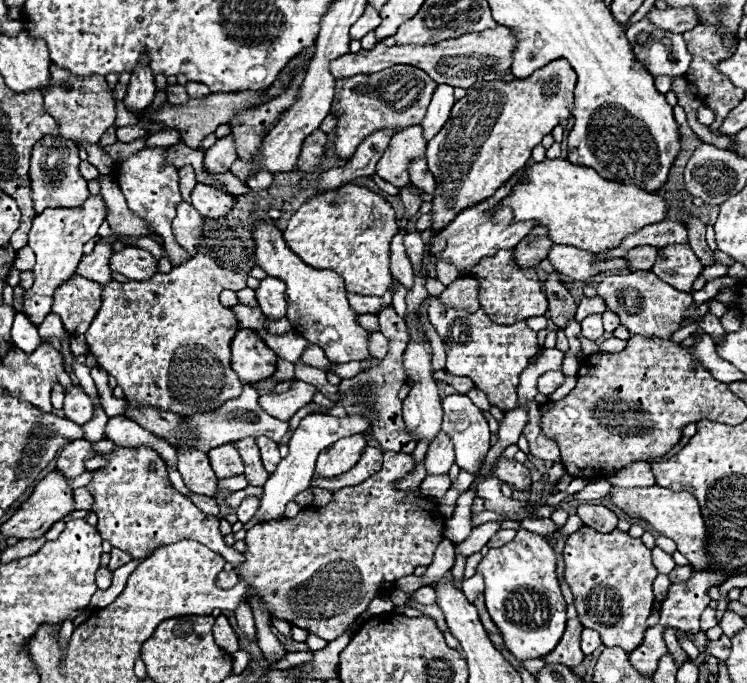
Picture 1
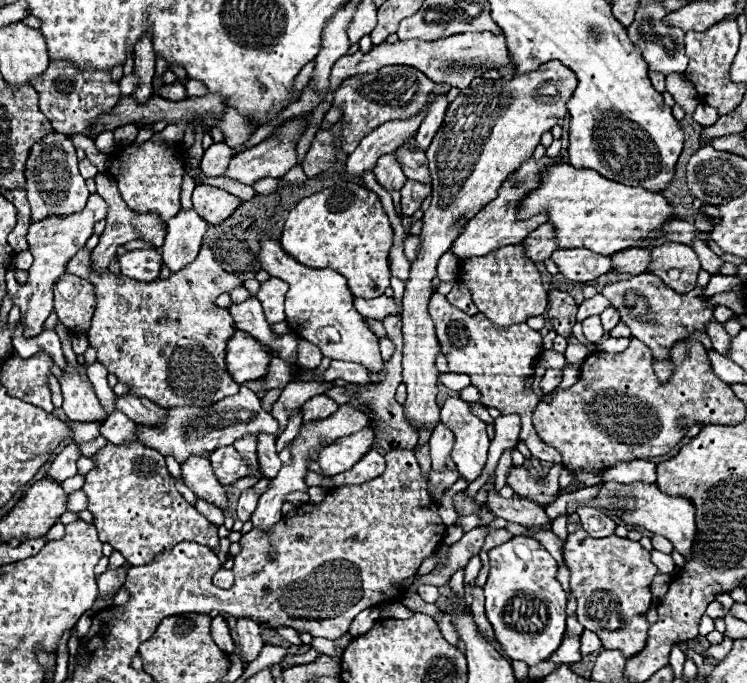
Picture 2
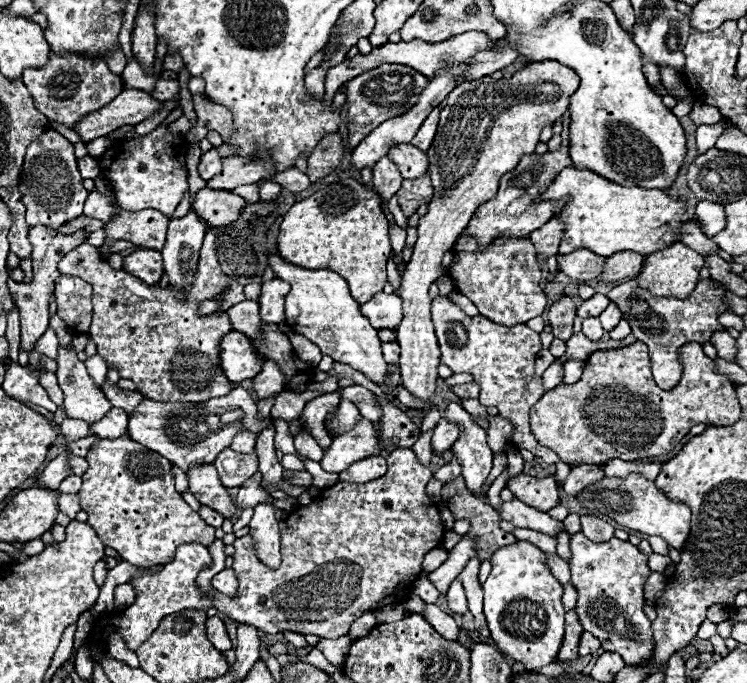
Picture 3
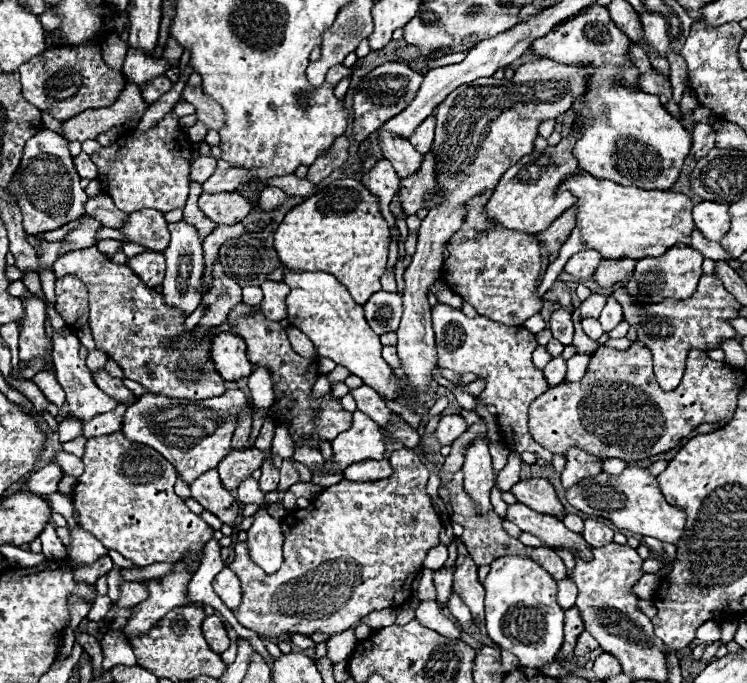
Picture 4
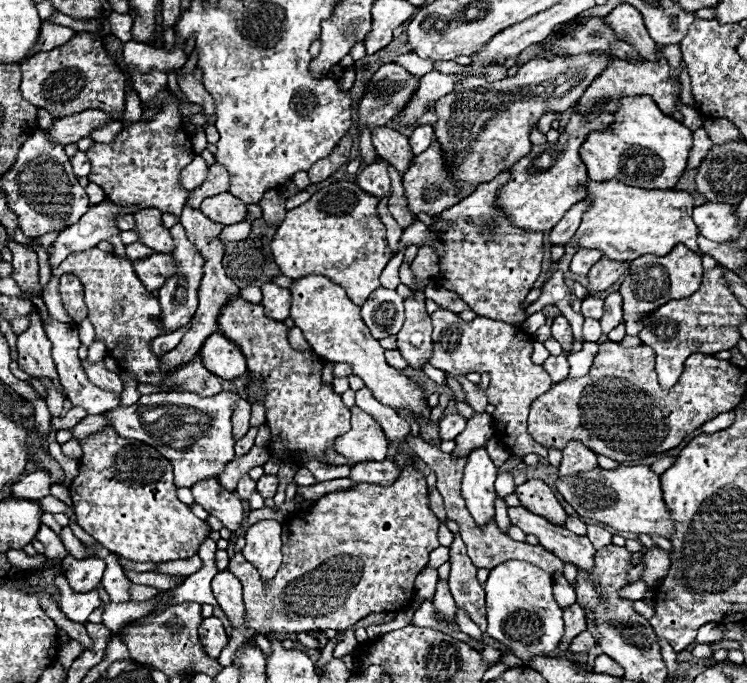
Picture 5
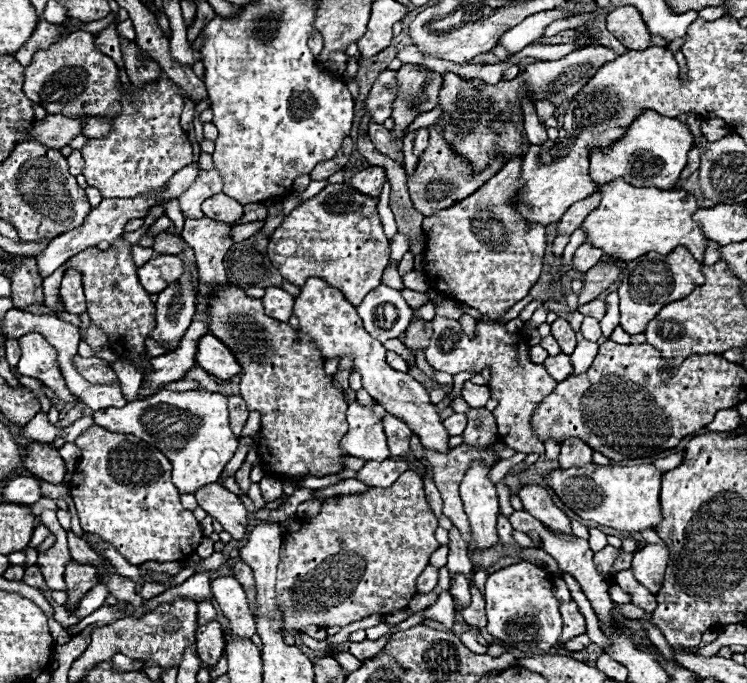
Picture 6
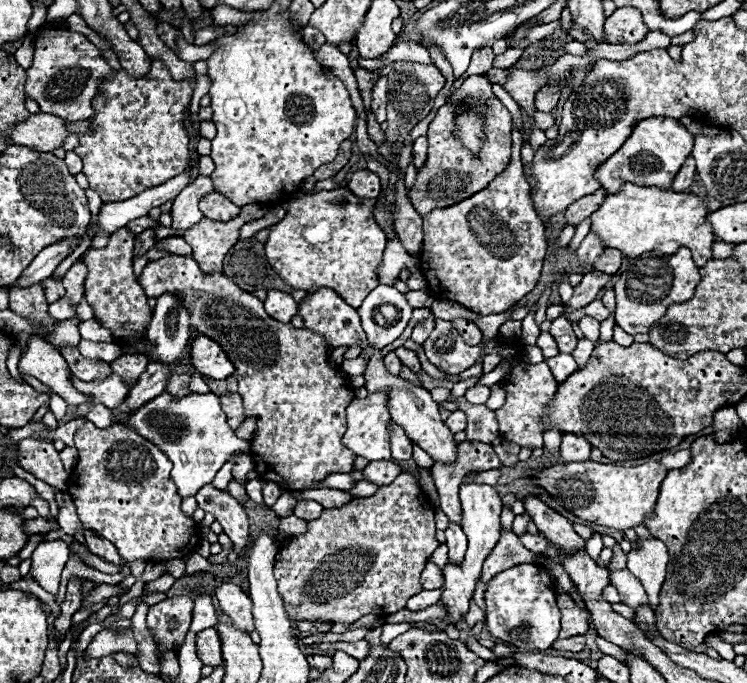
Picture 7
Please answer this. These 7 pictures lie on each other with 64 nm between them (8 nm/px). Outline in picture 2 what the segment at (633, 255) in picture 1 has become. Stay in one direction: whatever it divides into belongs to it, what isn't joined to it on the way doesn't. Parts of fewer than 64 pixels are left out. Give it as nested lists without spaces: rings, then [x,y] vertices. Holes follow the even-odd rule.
[[[630,248],[612,254],[614,272],[618,274],[642,274],[650,266],[650,248]]]

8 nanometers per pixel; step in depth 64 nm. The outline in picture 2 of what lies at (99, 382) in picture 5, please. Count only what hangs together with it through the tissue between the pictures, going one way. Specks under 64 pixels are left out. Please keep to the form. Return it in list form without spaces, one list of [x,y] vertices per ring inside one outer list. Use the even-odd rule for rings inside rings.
[[[124,394],[116,398],[116,406],[120,412],[124,412],[130,420],[142,426],[158,426],[162,416],[166,418],[166,410],[150,402],[148,398],[138,398],[132,394]]]

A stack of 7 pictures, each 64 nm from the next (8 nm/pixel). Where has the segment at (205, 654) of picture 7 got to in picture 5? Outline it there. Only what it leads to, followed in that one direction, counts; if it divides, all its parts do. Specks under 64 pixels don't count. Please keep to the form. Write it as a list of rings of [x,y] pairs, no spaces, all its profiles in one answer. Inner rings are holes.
[[[210,616],[210,618],[202,620],[202,624],[200,624],[200,640],[202,640],[202,646],[204,646],[208,656],[212,656],[212,658],[220,656],[220,652],[228,644],[228,636],[224,632],[222,622],[216,616]]]

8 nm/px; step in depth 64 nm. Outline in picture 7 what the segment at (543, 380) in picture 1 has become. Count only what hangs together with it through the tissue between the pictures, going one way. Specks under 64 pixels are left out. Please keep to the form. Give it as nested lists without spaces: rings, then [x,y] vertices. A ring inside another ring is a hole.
[[[558,354],[554,358],[548,358],[546,364],[550,366],[550,370],[558,382],[564,382],[570,374],[574,374],[578,370],[578,366],[570,354]]]

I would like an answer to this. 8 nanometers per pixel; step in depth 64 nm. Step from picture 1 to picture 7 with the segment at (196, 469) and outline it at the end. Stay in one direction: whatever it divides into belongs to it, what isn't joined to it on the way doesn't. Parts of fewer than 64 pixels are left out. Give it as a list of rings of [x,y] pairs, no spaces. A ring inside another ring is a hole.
[[[212,484],[202,486],[202,490],[198,490],[196,494],[196,500],[204,512],[212,512],[214,518],[222,524],[224,532],[234,542],[234,552],[238,556],[244,556],[242,552],[252,540],[244,506],[236,498],[232,498],[226,490],[218,490]]]

